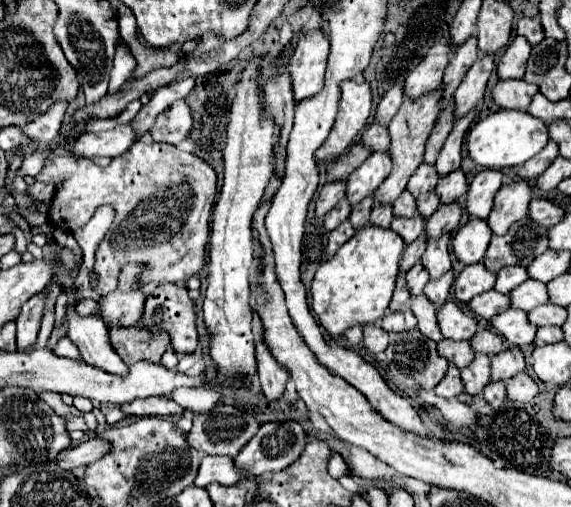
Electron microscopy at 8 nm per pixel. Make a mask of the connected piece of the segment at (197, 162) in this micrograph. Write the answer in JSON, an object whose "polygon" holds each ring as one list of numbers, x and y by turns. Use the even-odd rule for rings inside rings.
{"polygon":[[143,139,137,141,137,145,129,149,129,153,113,157,107,167,99,167,89,159,75,159,71,155,53,157,43,165,43,171,35,179,43,183,61,183,61,189,55,195,53,205,49,209,49,223,53,227,63,227,71,231,85,225,93,217,97,207,111,205,115,209,115,221,111,223,95,255,93,271,99,275,99,285,97,285,99,295,111,293,117,287,119,269,129,261,149,265,149,273,143,273,141,277,143,287,155,287,161,281,185,283,193,273,201,271,205,263,205,245,209,241,211,209,215,205,215,195,217,195,215,169,201,157,185,153,169,143,155,143,151,139]]}

